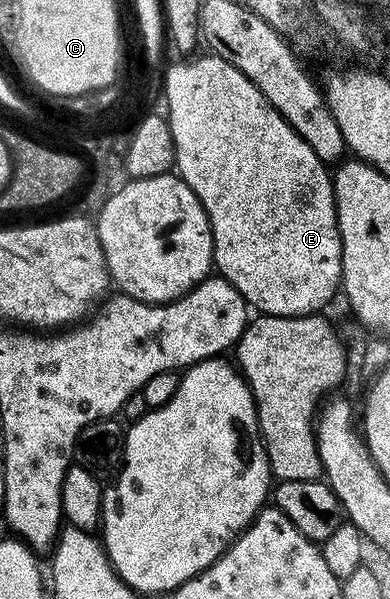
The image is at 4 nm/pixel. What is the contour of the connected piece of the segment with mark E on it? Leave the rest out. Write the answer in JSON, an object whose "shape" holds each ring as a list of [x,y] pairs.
{"shape":[[[207,55],[181,59],[181,64],[169,68],[167,65],[162,76],[162,95],[168,99],[166,119],[175,148],[174,168],[194,190],[208,216],[215,271],[229,280],[257,313],[265,316],[319,313],[342,284],[342,242],[329,169],[242,70],[221,56]]]}

